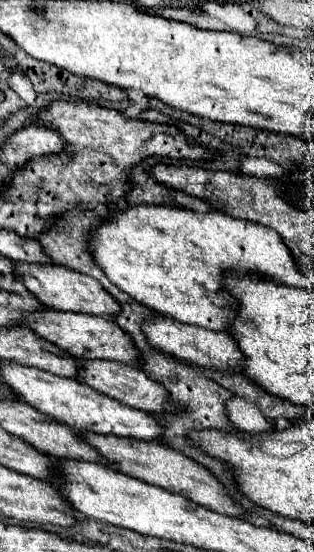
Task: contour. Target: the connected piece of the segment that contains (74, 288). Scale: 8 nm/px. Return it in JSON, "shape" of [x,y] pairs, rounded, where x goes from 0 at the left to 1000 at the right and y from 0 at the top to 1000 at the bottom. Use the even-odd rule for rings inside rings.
{"shape":[[[51,476],[51,495],[89,524],[146,553],[185,563],[236,563],[236,567],[280,567],[280,571],[331,571],[331,574],[369,574],[382,571],[382,549],[325,520],[318,509],[229,491],[197,480],[166,480],[166,484],[108,484],[102,476]]]}

